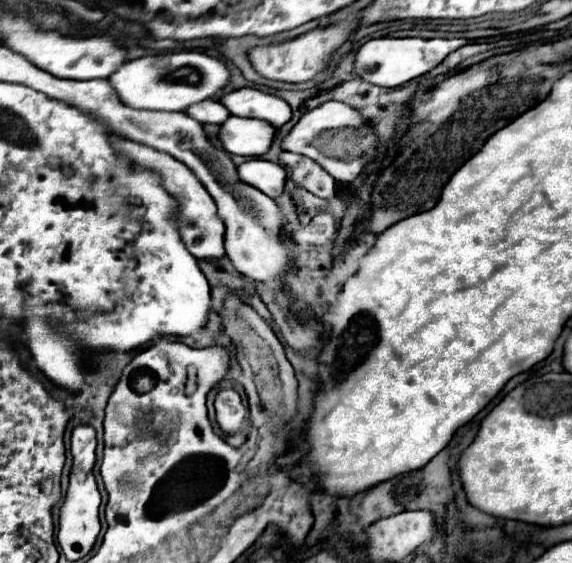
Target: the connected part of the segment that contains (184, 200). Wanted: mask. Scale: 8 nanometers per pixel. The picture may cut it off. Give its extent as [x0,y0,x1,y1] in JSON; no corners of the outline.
[115,138,225,260]

